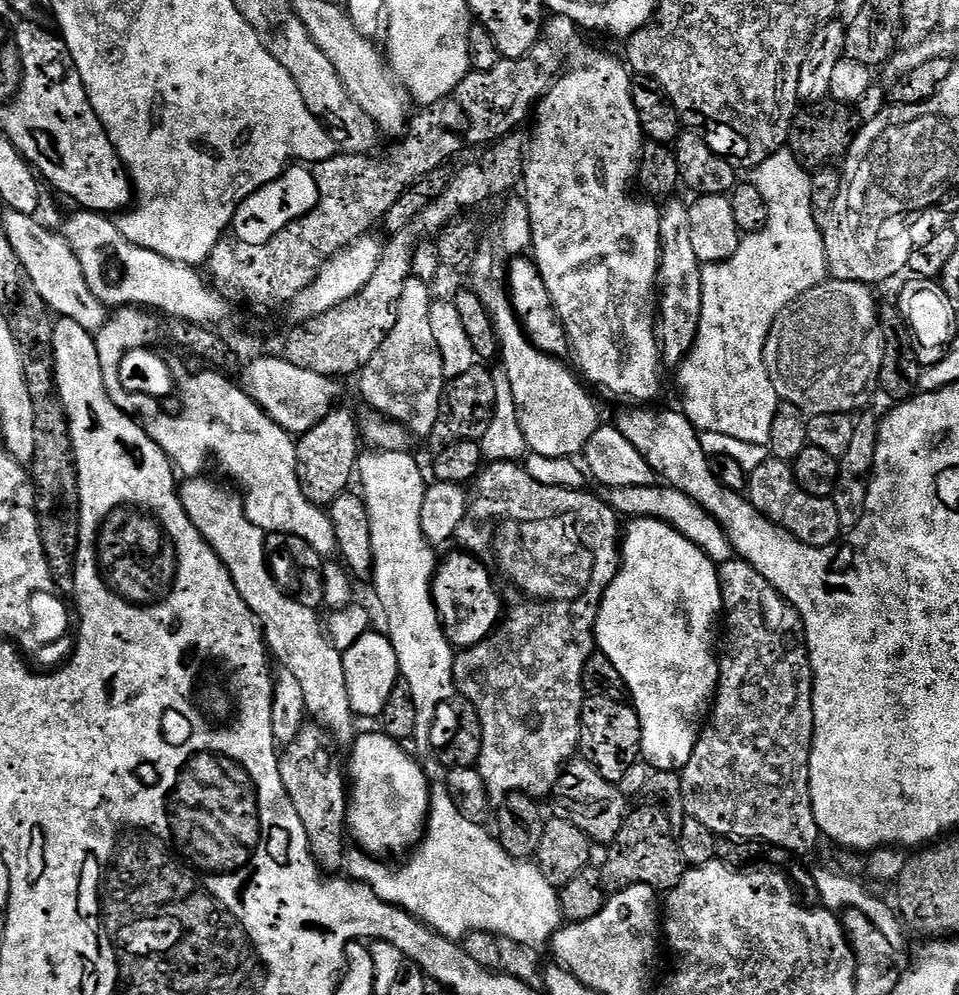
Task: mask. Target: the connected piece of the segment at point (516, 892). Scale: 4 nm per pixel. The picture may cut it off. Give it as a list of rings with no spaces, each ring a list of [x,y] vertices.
[[[440,782],[429,789],[429,811],[425,831],[411,853],[410,863],[392,871],[376,888],[381,901],[403,909],[448,940],[463,941],[472,932],[508,937],[518,943],[543,949],[560,930],[563,916],[555,885],[532,860],[517,860],[505,852],[498,838],[476,824],[455,801],[447,785]]]

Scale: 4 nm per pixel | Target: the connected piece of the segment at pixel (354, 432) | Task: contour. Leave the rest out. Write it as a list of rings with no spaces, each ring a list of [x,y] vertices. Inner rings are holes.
[[[329,411],[324,419],[310,431],[299,437],[296,446],[296,473],[302,490],[311,504],[317,506],[331,505],[349,487],[348,479],[353,479],[357,467],[358,420],[348,412]]]

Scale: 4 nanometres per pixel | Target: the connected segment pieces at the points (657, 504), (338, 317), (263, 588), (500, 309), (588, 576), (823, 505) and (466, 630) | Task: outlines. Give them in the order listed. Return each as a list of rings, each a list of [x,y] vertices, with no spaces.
[[[652,485],[650,487],[618,487],[607,491],[607,505],[617,515],[633,519],[660,520],[672,528],[677,529],[686,539],[693,541],[695,545],[712,560],[712,563],[719,566],[733,559],[734,551],[719,523],[703,509],[697,502],[680,490],[669,487]]]
[[[392,234],[385,241],[377,268],[362,291],[334,306],[334,310],[326,310],[326,314],[312,317],[314,328],[318,326],[318,338],[324,338],[324,362],[318,364],[318,370],[312,371],[314,374],[340,378],[340,375],[348,376],[351,372],[359,373],[368,364],[396,326],[399,300],[406,281],[413,273],[414,255],[406,238],[397,238]]]
[[[204,476],[185,479],[179,487],[180,501],[192,525],[218,554],[231,575],[239,596],[252,612],[265,634],[271,653],[282,662],[283,669],[292,672],[298,680],[309,717],[316,718],[336,736],[353,735],[352,720],[344,672],[343,653],[327,638],[319,613],[302,606],[296,598],[286,596],[276,584],[266,564],[267,535],[254,526],[244,512],[243,499],[230,494]]]
[[[495,297],[488,305],[488,310],[497,337],[500,362],[512,386],[514,406],[517,407],[517,418],[527,447],[546,458],[579,457],[602,424],[596,413],[595,402],[572,377],[566,365],[559,364],[561,361],[557,357],[543,353],[530,343],[507,297]]]
[[[551,519],[503,521],[493,533],[492,555],[507,578],[537,601],[572,601],[584,596],[596,578],[594,558],[587,545],[578,544]]]
[[[769,458],[757,468],[751,469],[750,476],[752,476],[750,501],[761,515],[768,517],[773,523],[796,536],[802,543],[812,547],[835,545],[841,539],[842,523],[834,500],[806,493],[796,481],[793,469],[785,461]]]
[[[453,550],[448,557],[439,561],[436,575],[432,580],[432,600],[440,616],[440,627],[456,650],[472,648],[481,644],[496,630],[502,619],[500,596],[496,584],[488,573],[483,559],[469,555],[463,550]]]

